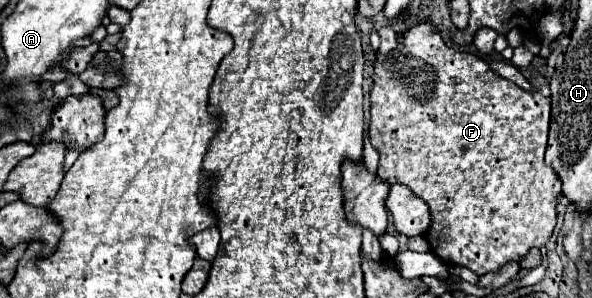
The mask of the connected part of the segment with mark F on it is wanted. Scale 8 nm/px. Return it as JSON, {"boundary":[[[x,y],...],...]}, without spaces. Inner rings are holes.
{"boundary":[[[419,23],[411,29],[405,29],[401,37],[403,41],[397,43],[397,47],[391,53],[387,55],[377,53],[375,59],[373,89],[371,89],[371,143],[381,157],[377,173],[381,175],[381,179],[389,181],[391,185],[393,183],[407,185],[415,195],[419,195],[429,205],[431,227],[427,229],[425,239],[431,247],[431,253],[435,253],[439,259],[443,259],[449,265],[469,267],[479,275],[499,271],[499,267],[503,267],[507,259],[521,259],[527,255],[531,247],[543,247],[549,241],[557,223],[555,193],[553,193],[553,187],[557,183],[557,173],[543,161],[547,149],[549,123],[551,123],[551,101],[545,99],[539,91],[523,91],[515,83],[503,79],[481,57],[465,51],[455,51],[453,47],[445,45],[439,31],[431,23]]]}

